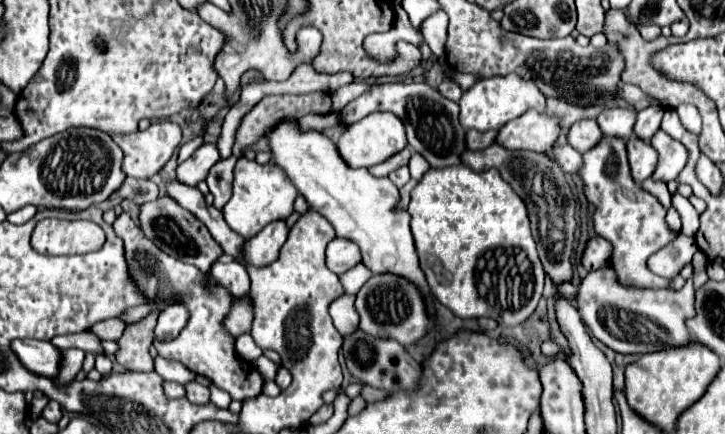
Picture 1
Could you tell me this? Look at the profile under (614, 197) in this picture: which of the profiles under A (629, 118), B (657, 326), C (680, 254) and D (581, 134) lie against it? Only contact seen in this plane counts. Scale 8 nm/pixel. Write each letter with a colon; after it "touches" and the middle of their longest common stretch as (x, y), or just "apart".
A: touches (615, 136)
B: touches (631, 284)
C: touches (653, 254)
D: touches (594, 146)

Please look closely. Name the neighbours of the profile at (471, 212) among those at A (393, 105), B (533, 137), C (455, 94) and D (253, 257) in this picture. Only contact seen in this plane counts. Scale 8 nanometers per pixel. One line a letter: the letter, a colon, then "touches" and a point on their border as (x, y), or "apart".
A: touches (445, 166)
B: apart
C: apart
D: apart

